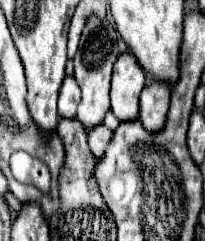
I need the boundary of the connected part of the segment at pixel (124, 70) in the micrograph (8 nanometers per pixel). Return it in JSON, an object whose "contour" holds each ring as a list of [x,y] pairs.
{"contour":[[[130,52],[118,56],[112,74],[112,112],[120,122],[132,122],[138,118],[138,96],[146,86],[146,72],[140,68]]]}

